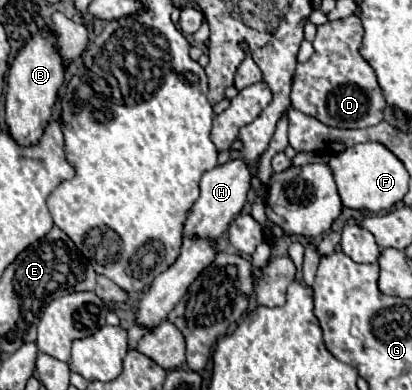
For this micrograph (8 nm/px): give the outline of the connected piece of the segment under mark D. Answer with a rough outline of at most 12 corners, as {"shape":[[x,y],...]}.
{"shape":[[358,16],[318,26],[296,110],[334,128],[382,120]]}

